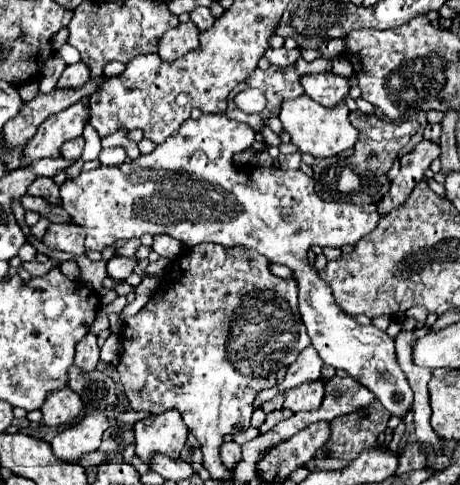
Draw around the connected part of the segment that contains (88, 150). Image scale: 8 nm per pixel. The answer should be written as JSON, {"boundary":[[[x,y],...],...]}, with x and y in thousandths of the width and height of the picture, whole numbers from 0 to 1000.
{"boundary":[[[193,249],[185,260],[178,280],[185,287],[185,301],[176,328],[180,332],[213,328],[215,315],[222,307],[220,285]]]}

